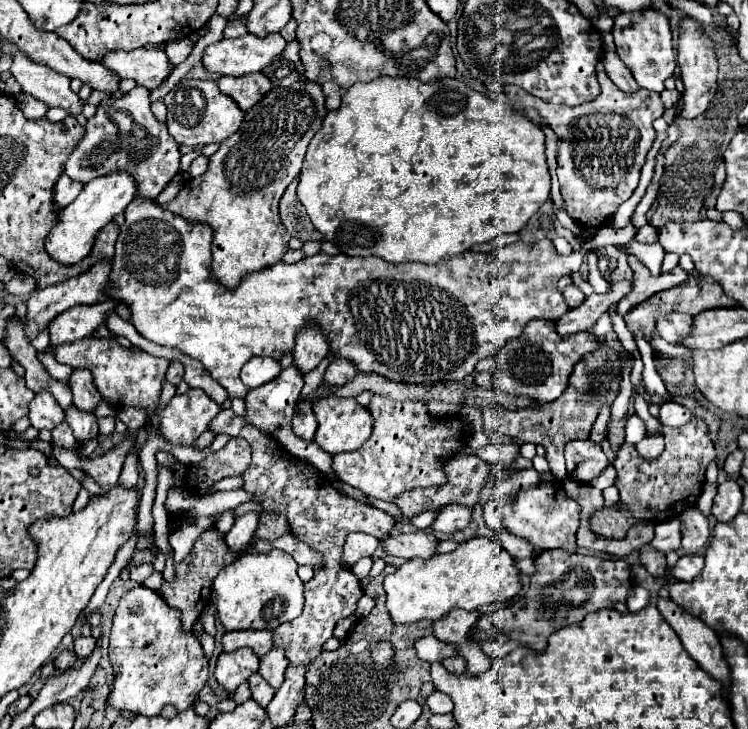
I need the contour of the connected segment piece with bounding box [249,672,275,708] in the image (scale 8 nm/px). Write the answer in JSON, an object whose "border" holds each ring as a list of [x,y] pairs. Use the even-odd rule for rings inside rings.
{"border":[[[255,672],[251,678],[249,678],[249,686],[251,686],[251,692],[253,692],[253,700],[257,704],[261,704],[263,708],[267,708],[267,704],[273,700],[275,696],[275,690],[263,680],[263,676],[259,676],[259,672]]]}

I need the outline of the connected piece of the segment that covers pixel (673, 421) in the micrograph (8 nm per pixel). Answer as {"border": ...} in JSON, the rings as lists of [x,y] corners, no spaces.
{"border":[[[663,402],[661,404],[661,416],[659,416],[661,424],[667,424],[667,426],[673,426],[673,428],[679,428],[683,424],[687,424],[687,420],[691,420],[691,410],[677,404],[677,402]]]}

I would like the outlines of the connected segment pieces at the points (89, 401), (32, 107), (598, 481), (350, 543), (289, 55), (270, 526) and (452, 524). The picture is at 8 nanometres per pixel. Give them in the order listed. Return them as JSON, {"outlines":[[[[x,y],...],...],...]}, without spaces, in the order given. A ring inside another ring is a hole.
{"outlines":[[[[75,368],[73,374],[69,376],[69,388],[71,388],[71,394],[73,394],[73,404],[79,408],[79,410],[85,410],[85,412],[93,412],[95,410],[95,404],[101,400],[95,384],[93,384],[93,376],[89,370],[83,370],[83,368]]],[[[24,94],[18,103],[25,117],[29,119],[42,118],[49,110],[49,107],[46,104],[29,94]]],[[[609,464],[595,480],[591,480],[589,482],[589,486],[593,486],[593,488],[599,488],[599,490],[603,490],[603,488],[609,488],[609,486],[613,486],[613,482],[615,482],[615,468]]],[[[351,534],[347,536],[345,550],[343,550],[343,566],[353,566],[357,560],[365,556],[373,556],[379,546],[379,540],[367,534]]],[[[296,39],[288,43],[283,52],[283,58],[295,65],[298,62],[298,67],[303,67],[299,58],[299,44]]],[[[261,512],[261,514],[259,514],[259,526],[257,526],[257,530],[255,530],[253,540],[251,540],[249,546],[253,546],[253,542],[259,540],[259,538],[273,540],[273,538],[279,538],[279,536],[283,536],[283,534],[287,534],[287,532],[289,532],[289,522],[287,522],[287,518],[285,518],[283,514]],[[263,520],[269,520],[269,522],[261,524]]],[[[447,506],[441,508],[431,524],[431,530],[437,532],[457,532],[463,530],[471,520],[471,508],[463,508],[463,506]]]]}

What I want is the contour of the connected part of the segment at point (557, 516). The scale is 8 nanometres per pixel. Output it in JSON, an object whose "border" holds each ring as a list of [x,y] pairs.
{"border":[[[541,482],[535,488],[519,490],[515,500],[511,504],[503,504],[501,508],[503,508],[503,522],[511,534],[521,536],[545,550],[563,548],[567,552],[577,552],[575,532],[579,528],[581,506],[565,494],[563,482],[547,482],[547,484]]]}

